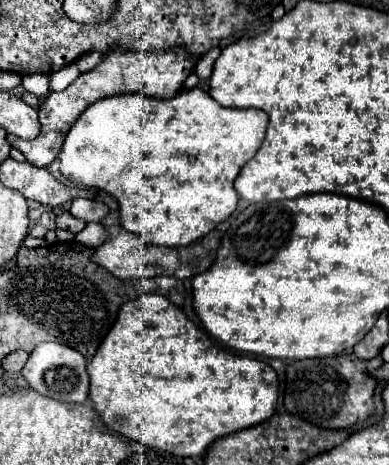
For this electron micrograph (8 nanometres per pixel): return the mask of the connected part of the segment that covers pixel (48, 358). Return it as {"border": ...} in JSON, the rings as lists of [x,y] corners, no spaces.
{"border":[[[43,342],[31,354],[21,370],[25,380],[33,390],[39,394],[61,400],[61,402],[87,402],[89,398],[89,374],[87,374],[87,360],[77,350],[57,342]]]}

